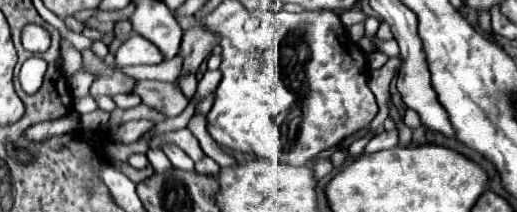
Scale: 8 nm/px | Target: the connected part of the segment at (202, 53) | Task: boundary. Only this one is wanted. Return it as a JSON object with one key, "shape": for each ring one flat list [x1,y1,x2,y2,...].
{"shape":[[185,32,183,34,181,48,179,48,179,56,183,58,183,68,181,68,179,78,175,80,177,86,183,76,197,72,199,64,211,54,215,44,217,44,217,40,213,40,213,36,209,36,209,32]]}

